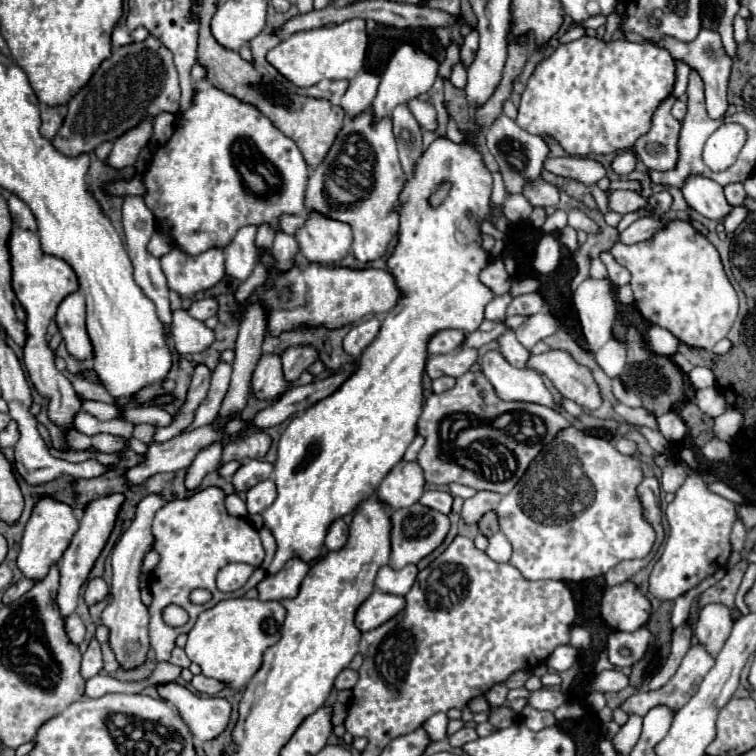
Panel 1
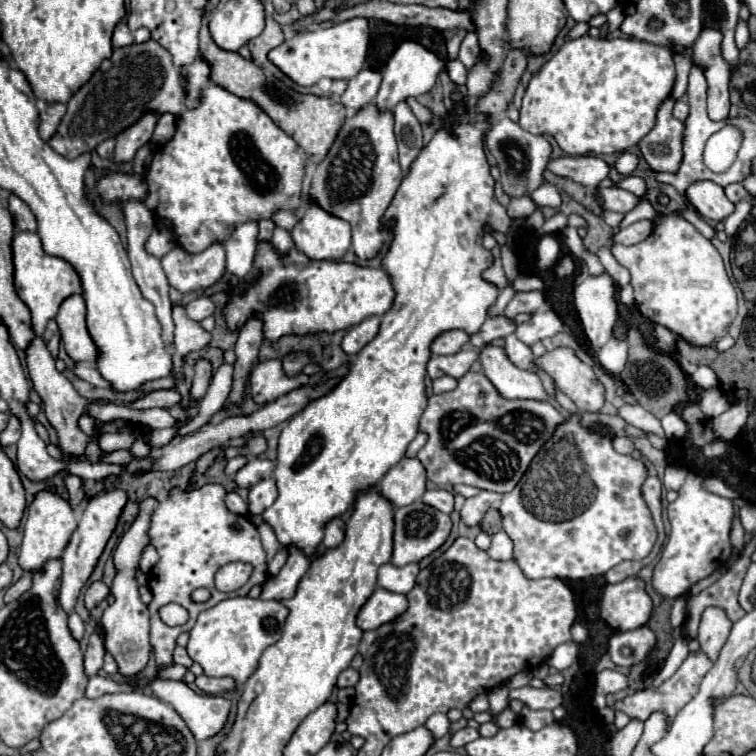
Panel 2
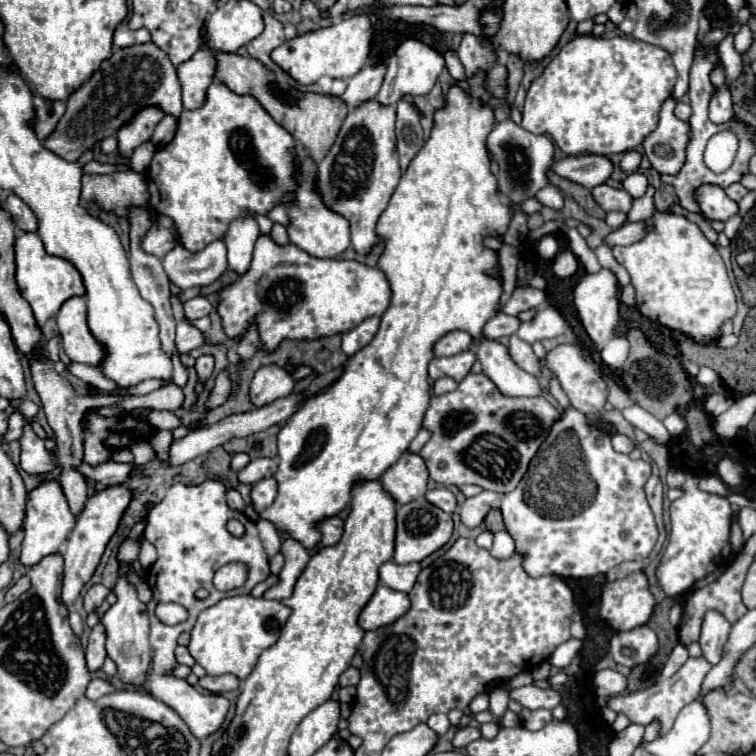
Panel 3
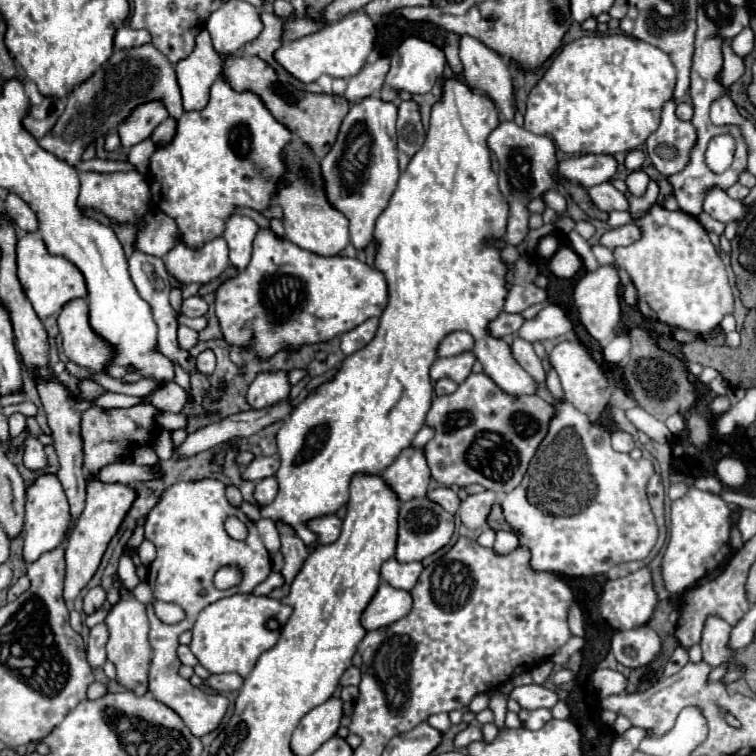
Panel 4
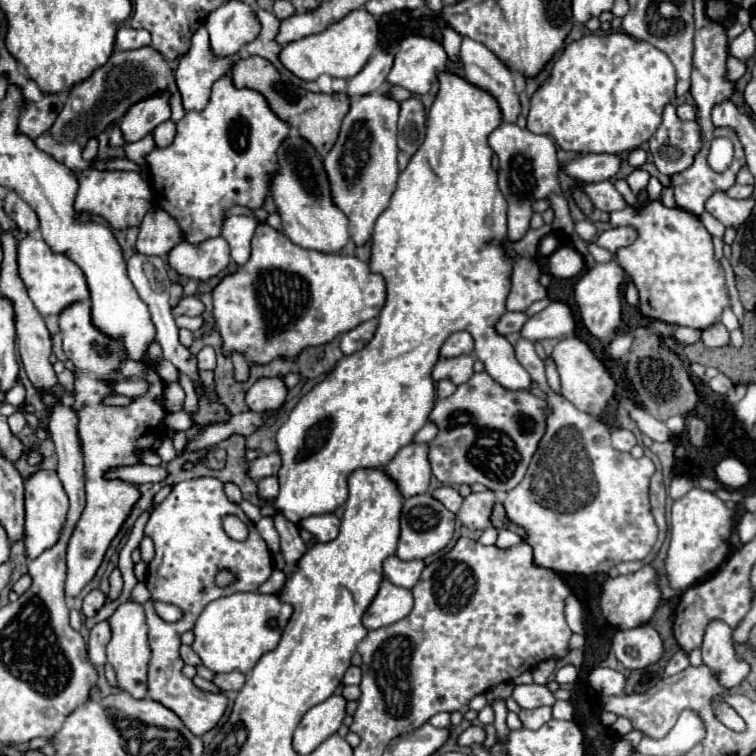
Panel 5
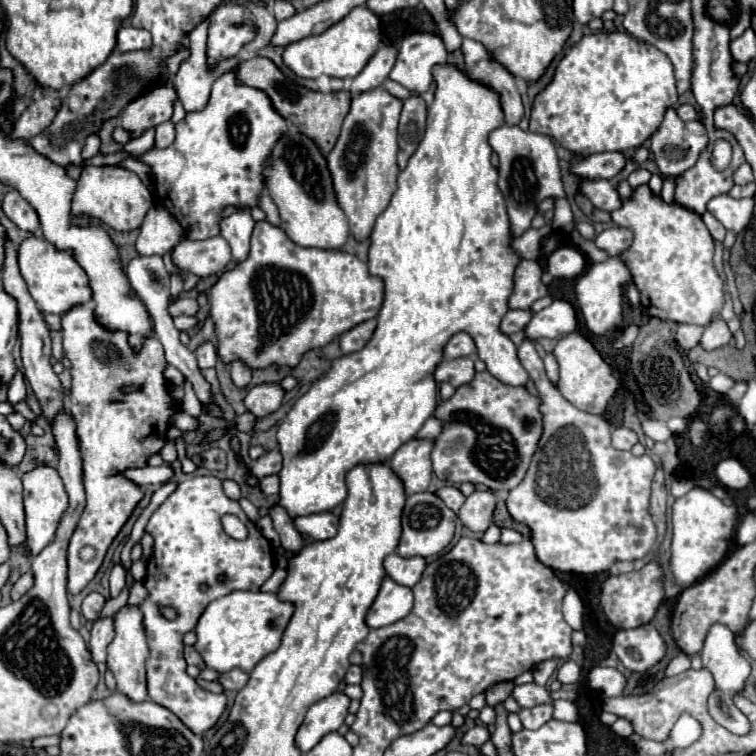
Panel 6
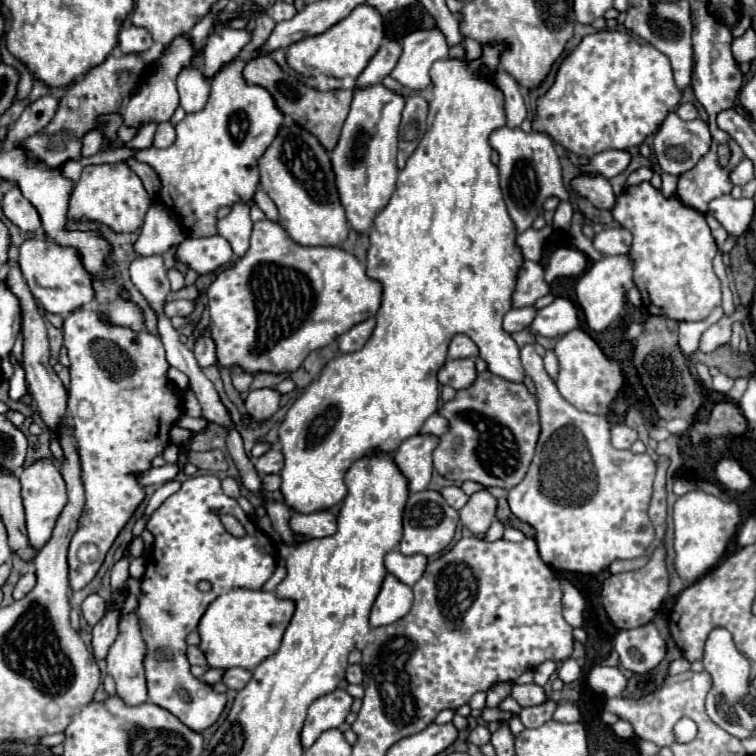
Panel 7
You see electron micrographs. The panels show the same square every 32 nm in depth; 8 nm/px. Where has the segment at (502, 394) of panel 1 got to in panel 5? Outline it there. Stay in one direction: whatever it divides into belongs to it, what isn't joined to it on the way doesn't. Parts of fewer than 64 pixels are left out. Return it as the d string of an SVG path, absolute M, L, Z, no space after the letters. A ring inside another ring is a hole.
M440 72L438 74L438 82L440 82L440 92L430 108L430 116L428 116L428 130L426 130L426 138L422 142L422 146L418 148L418 152L410 158L408 162L408 168L404 172L400 172L400 178L398 178L398 188L396 192L392 194L390 198L390 206L378 216L376 220L376 226L374 226L374 234L372 234L372 262L370 262L370 268L372 272L378 272L384 276L386 280L386 292L388 292L388 298L386 298L386 304L378 316L378 330L374 334L374 338L358 352L350 354L350 356L344 356L336 368L332 370L332 374L316 384L298 404L296 408L288 414L288 420L280 426L278 430L278 436L276 436L276 442L278 442L278 454L282 458L282 468L278 472L278 482L280 482L280 494L276 496L276 500L269 506L264 506L260 509L262 516L276 516L276 514L282 514L286 520L290 520L294 526L298 526L298 532L300 532L300 538L304 538L304 542L310 542L312 540L312 534L308 530L302 530L300 528L300 520L308 518L308 516L318 516L318 514L328 514L328 512L334 512L338 506L342 506L348 498L348 476L358 470L358 468L386 468L388 462L398 454L400 448L404 448L406 444L412 442L412 438L416 436L416 432L426 424L426 416L430 414L430 408L434 406L434 396L436 396L436 390L434 388L418 388L418 384L434 384L432 382L432 376L430 376L430 368L434 366L434 360L438 360L438 348L442 346L442 340L446 340L446 336L458 332L458 330L466 330L472 334L474 342L476 342L476 348L474 352L482 356L482 364L484 364L484 370L500 384L504 386L506 390L514 390L514 392L530 392L530 386L532 386L532 378L530 374L518 364L516 356L514 356L514 346L504 338L504 336L498 336L494 332L494 324L500 320L500 316L506 312L506 298L508 298L508 292L510 292L510 276L512 276L512 266L514 266L514 260L506 258L506 250L502 248L502 240L506 238L506 212L508 212L508 206L506 206L506 200L502 196L502 192L498 190L498 178L496 178L496 172L492 170L490 166L490 160L492 160L492 150L488 146L488 134L498 128L498 124L502 124L502 114L498 112L498 104L494 104L494 98L488 94L488 92L482 92L480 88L474 88L470 82L458 78L456 74L448 74L448 72Z

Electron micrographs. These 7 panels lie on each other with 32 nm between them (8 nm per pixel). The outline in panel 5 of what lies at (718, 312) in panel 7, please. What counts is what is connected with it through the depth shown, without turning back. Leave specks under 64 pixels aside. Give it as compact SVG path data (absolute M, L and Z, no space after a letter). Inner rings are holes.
M680 326L674 334L674 338L682 344L682 346L688 346L688 344L694 344L698 338L700 338L700 330L694 330L694 328L686 328L686 326Z

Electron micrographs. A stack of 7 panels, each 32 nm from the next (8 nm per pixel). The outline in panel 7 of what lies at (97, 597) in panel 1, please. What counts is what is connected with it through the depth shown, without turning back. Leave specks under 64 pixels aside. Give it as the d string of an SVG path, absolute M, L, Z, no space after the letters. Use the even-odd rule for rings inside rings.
M90 594L82 602L82 616L84 616L86 624L90 624L90 626L94 626L104 616L104 610L106 610L106 602L98 594Z

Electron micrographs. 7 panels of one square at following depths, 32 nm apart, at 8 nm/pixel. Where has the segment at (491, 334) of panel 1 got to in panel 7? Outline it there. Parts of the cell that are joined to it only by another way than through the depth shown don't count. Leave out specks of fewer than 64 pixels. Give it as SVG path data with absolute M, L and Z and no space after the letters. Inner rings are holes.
M528 306L528 308L512 308L512 310L504 316L502 328L504 328L504 332L508 332L508 334L520 332L520 330L524 330L524 328L530 326L530 320L534 320L534 316L536 316L536 310L534 310L532 306Z

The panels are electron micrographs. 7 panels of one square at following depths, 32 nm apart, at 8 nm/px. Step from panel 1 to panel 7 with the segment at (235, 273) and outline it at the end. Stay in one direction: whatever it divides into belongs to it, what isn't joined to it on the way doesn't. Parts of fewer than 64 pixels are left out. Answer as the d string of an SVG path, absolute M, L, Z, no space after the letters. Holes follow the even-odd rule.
M232 204L232 212L226 218L218 220L218 234L224 236L232 252L240 258L248 250L250 242L250 232L252 232L252 220L250 220L250 206L248 204Z

